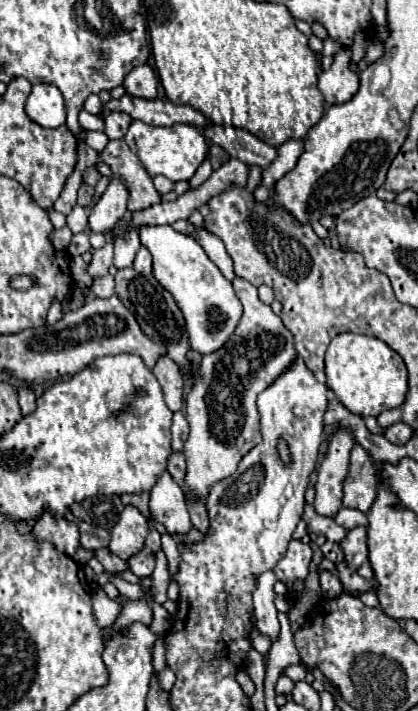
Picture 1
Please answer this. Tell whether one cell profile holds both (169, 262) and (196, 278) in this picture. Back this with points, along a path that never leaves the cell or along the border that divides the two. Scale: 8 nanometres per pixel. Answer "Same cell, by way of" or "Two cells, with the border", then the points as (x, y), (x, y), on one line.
Same cell, by way of (182, 272)

